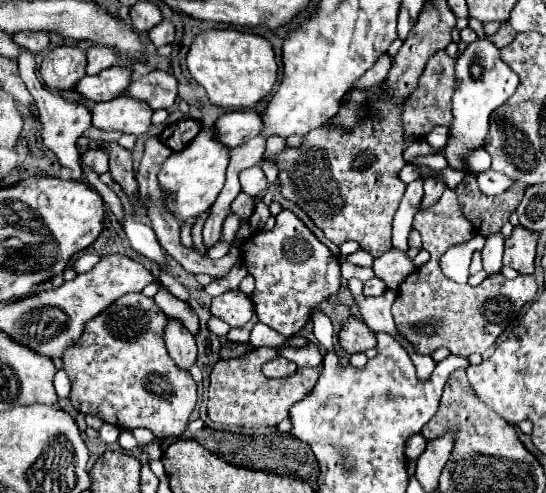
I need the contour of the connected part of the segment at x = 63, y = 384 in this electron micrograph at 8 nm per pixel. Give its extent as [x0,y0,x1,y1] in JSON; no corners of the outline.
[54,370,70,398]

